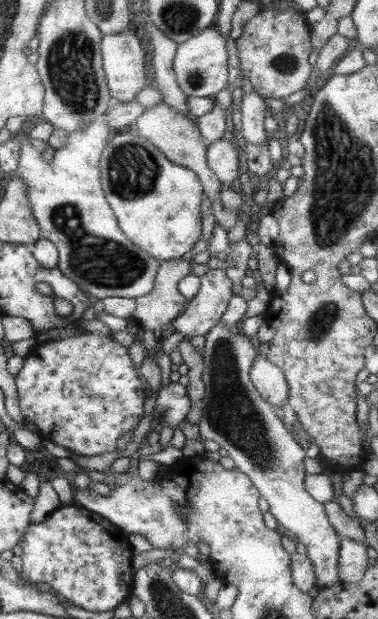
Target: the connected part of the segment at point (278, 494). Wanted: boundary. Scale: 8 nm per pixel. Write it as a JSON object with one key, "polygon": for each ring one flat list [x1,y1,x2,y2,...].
{"polygon":[[221,321,206,333,205,339,201,353,205,395,199,423,200,439,212,439,221,446,221,452,235,462,235,468,246,475,260,497,267,501,268,511,277,523,289,529,296,542,305,545,305,555,315,568,317,585,335,585,341,580,337,567,341,536,329,523,324,505,305,490,308,474,304,469,306,451,295,441,273,406,260,396,250,378,251,366,259,353,255,352,248,337,241,332,233,335]]}

